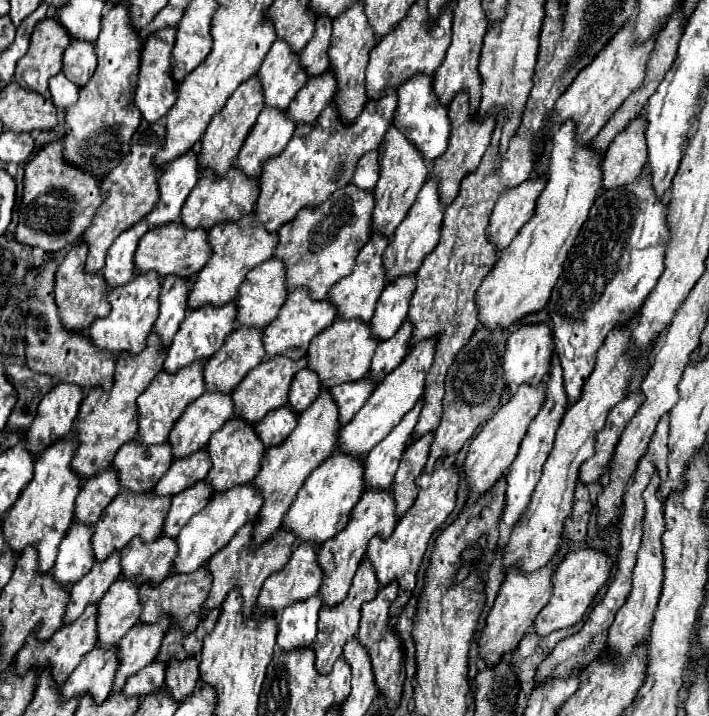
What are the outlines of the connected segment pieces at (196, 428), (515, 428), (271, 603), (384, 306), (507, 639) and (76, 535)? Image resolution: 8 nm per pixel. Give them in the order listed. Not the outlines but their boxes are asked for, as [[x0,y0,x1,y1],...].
[[168,392,234,458],[464,382,546,494],[256,542,324,614],[370,274,416,340],[480,558,558,664],[52,522,92,586]]

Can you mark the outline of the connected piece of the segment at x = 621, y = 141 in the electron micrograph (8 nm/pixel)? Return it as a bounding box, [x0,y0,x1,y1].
[602,116,646,188]

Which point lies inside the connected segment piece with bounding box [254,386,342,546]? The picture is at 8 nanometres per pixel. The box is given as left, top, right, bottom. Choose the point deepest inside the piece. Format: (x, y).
(285, 468)

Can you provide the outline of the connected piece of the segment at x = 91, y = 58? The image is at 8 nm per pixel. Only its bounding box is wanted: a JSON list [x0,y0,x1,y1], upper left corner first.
[62,40,96,86]

